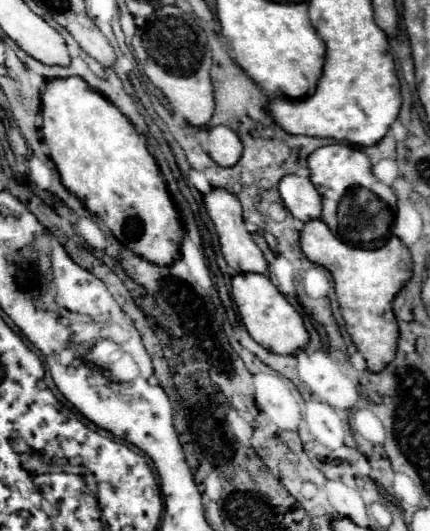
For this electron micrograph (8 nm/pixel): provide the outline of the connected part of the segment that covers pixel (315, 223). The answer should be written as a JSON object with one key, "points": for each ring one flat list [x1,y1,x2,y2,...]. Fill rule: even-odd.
{"points":[[315,218,309,220,301,230,301,248,311,262,331,272,341,316,347,324,345,328,357,350,365,356,369,371,381,372,385,364,393,360,397,348,399,330,391,302,401,290,403,282,407,282,411,276,413,260,407,246,397,236,391,236,387,244,375,250,355,247,334,234,323,220]]}

